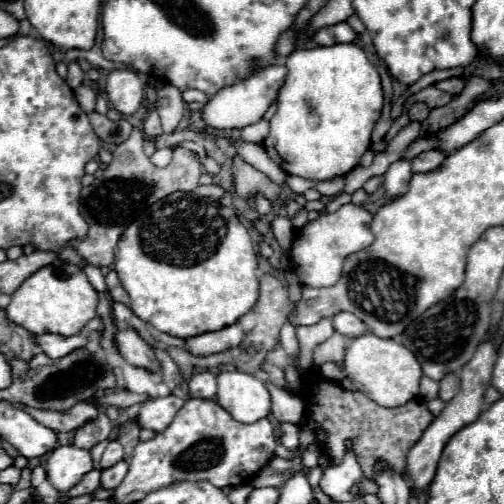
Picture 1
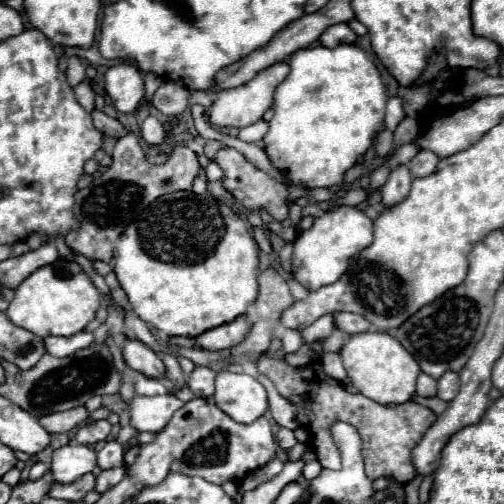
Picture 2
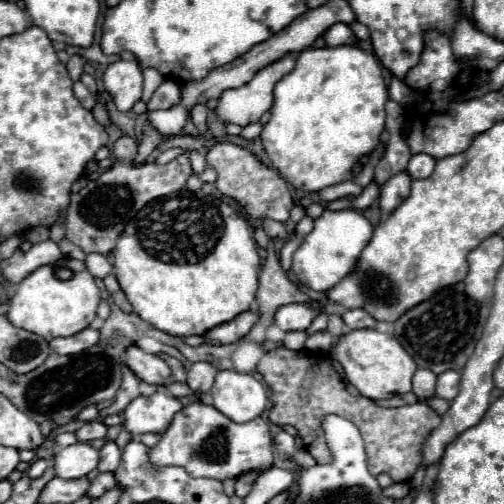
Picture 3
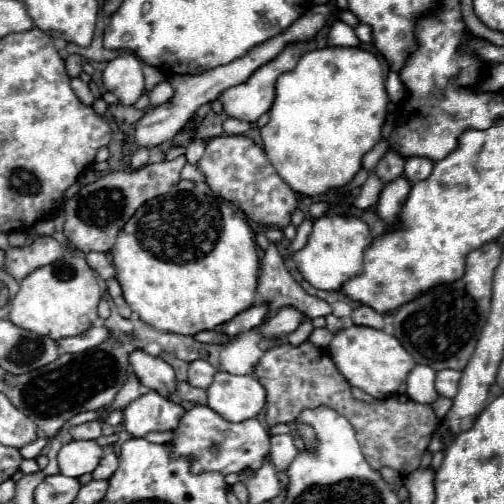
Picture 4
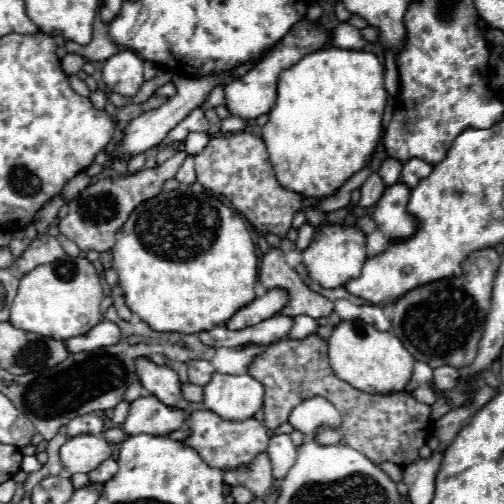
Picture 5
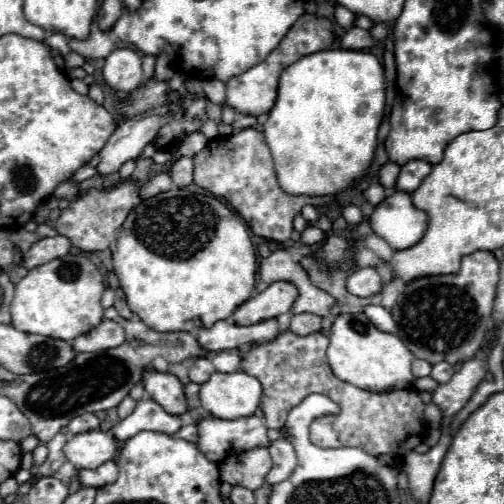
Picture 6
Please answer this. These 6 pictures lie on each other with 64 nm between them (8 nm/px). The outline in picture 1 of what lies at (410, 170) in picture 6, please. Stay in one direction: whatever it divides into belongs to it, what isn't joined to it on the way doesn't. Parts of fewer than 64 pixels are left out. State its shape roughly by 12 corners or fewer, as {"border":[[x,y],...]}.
{"border":[[438,150],[422,152],[412,158],[414,174],[432,172],[442,164]]}

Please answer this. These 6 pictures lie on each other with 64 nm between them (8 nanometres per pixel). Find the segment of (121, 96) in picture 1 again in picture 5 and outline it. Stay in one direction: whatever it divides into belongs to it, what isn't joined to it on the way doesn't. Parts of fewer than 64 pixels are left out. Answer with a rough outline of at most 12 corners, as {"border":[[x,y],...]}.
{"border":[[120,50],[102,78],[112,92],[134,96],[144,82],[142,58]]}

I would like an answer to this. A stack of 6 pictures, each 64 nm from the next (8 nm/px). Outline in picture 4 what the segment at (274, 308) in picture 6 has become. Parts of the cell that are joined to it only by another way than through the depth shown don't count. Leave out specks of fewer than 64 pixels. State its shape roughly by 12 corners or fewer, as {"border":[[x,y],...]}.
{"border":[[266,302],[236,314],[220,332],[236,338],[262,324],[268,316]]}

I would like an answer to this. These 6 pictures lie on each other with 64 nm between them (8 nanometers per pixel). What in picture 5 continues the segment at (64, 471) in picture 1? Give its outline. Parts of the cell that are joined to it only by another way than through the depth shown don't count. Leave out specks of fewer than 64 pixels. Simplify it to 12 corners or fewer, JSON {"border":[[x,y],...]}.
{"border":[[82,434],[60,448],[62,464],[72,472],[92,472],[112,444]]}

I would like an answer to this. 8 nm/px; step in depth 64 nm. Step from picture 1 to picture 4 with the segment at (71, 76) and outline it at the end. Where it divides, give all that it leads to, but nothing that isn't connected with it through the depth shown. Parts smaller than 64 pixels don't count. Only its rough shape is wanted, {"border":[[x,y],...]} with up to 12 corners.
{"border":[[70,54],[64,64],[74,78],[82,72],[82,58]]}

